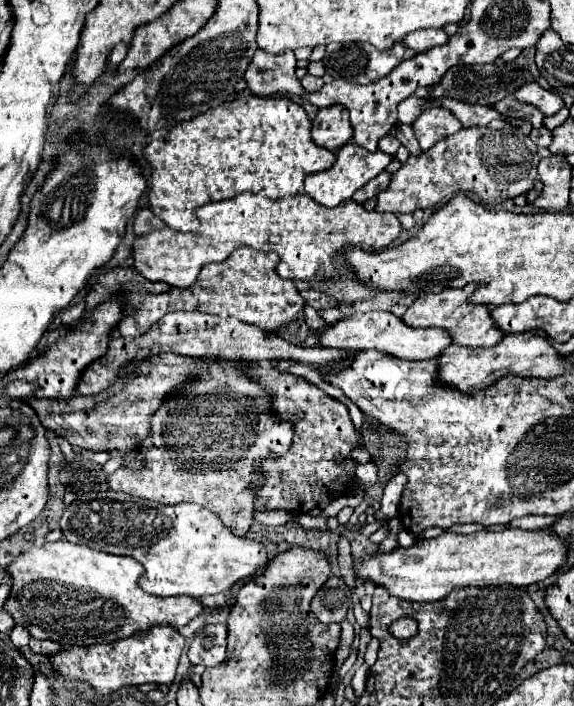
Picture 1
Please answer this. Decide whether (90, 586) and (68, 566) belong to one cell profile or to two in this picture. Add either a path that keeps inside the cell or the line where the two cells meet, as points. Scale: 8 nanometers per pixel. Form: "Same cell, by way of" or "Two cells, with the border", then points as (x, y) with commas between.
Same cell, by way of (85, 568)

